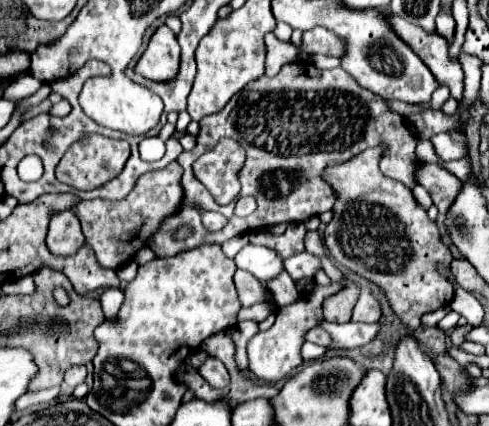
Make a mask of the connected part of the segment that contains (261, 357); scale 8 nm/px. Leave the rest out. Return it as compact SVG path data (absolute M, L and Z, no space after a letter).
M347 281L343 283L333 283L329 287L321 287L317 285L307 297L303 297L299 303L281 307L277 311L277 321L273 323L273 327L269 331L259 331L257 335L253 335L247 343L247 355L249 355L249 371L265 383L277 383L281 379L285 379L293 369L297 369L303 359L299 355L299 347L303 345L303 335L305 331L309 331L311 327L315 327L319 323L321 315L321 303L323 299L327 299L329 295L333 295L335 291L343 289L343 285L347 285Z

